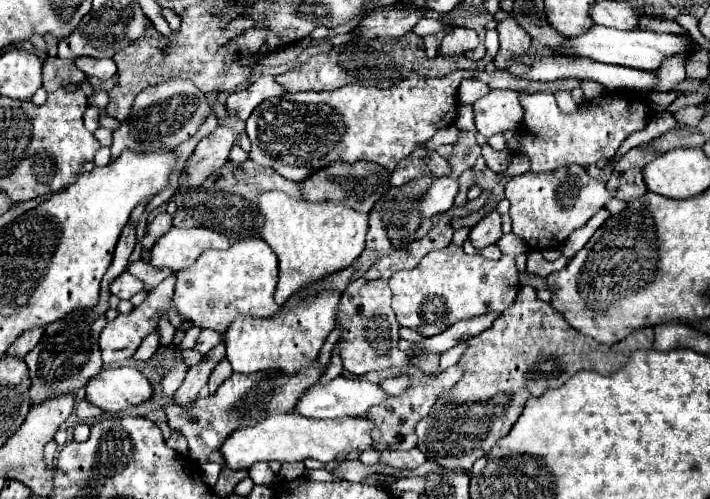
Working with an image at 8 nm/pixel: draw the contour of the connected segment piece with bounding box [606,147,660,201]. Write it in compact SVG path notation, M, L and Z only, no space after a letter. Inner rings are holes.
M638 147L630 149L614 167L612 177L608 179L608 191L612 197L630 201L636 197L642 197L648 189L642 179L642 167L656 159L660 153L656 151L642 151Z

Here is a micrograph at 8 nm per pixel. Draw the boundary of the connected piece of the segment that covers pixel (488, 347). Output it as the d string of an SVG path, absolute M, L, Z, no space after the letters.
M520 287L512 307L508 307L508 311L504 311L494 321L494 325L490 329L468 339L468 349L464 351L464 355L460 359L460 365L464 367L464 377L452 389L450 399L438 401L432 407L430 415L424 417L416 425L418 447L420 447L420 451L424 451L426 459L430 459L446 469L462 467L462 469L470 471L472 465L480 457L484 457L500 437L508 435L508 431L520 417L528 399L544 395L552 387L560 387L580 369L596 371L600 375L610 375L610 373L618 371L628 361L632 351L652 349L652 341L654 341L652 327L650 329L642 327L642 329L636 329L632 335L628 335L624 341L614 343L612 347L596 343L592 337L586 337L580 331L576 331L574 327L570 327L566 323L566 319L556 309L550 307L550 303L540 301L532 287Z

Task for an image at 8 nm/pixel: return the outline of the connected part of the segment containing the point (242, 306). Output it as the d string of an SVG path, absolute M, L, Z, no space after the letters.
M242 237L226 251L208 249L192 267L178 271L174 307L178 315L184 315L190 323L202 329L214 329L224 333L232 319L240 313L258 317L274 315L280 305L274 301L278 283L278 259L274 251L256 237Z

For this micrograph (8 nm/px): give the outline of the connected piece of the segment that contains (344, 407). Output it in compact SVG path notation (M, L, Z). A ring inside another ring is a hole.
M336 377L328 383L316 383L304 391L304 395L298 399L296 407L292 413L304 415L304 417L314 417L314 419L326 419L326 417L348 417L348 415L366 415L368 407L378 405L384 401L388 393L384 393L376 383L360 381L360 379L350 379L350 377Z

